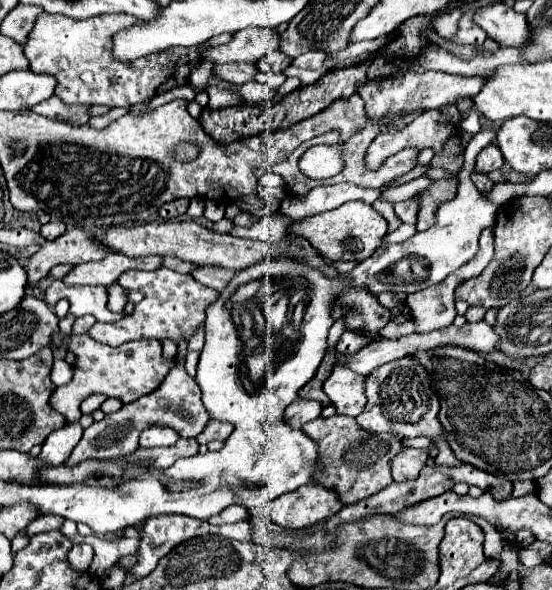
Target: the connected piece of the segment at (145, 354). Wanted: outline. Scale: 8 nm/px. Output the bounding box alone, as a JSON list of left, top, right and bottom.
[50,335,176,422]

